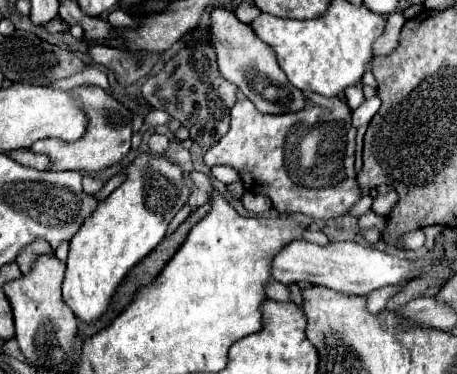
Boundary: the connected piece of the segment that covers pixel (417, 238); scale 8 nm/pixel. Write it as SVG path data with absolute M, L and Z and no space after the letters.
M422 230L412 232L412 234L404 236L404 246L406 246L406 248L410 248L410 250L418 250L418 248L422 248L422 246L424 246L424 242L426 242L426 234L424 234Z

